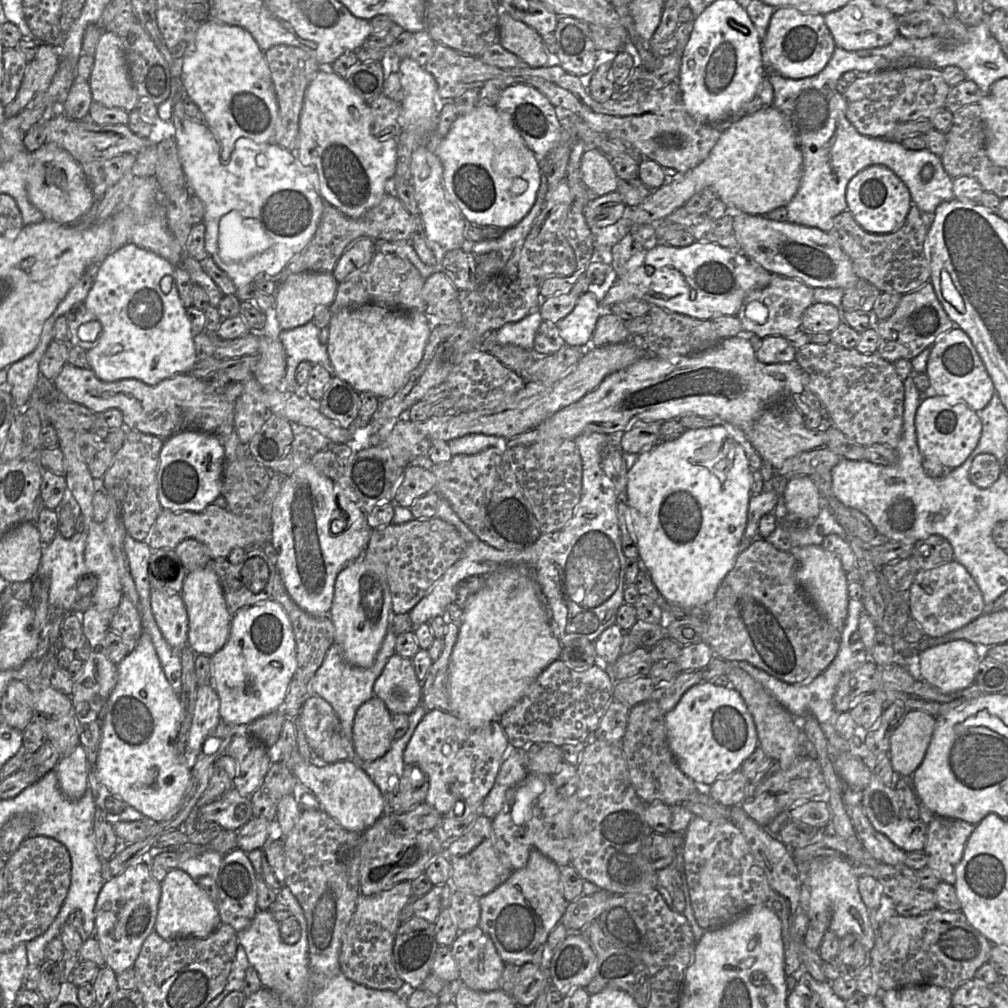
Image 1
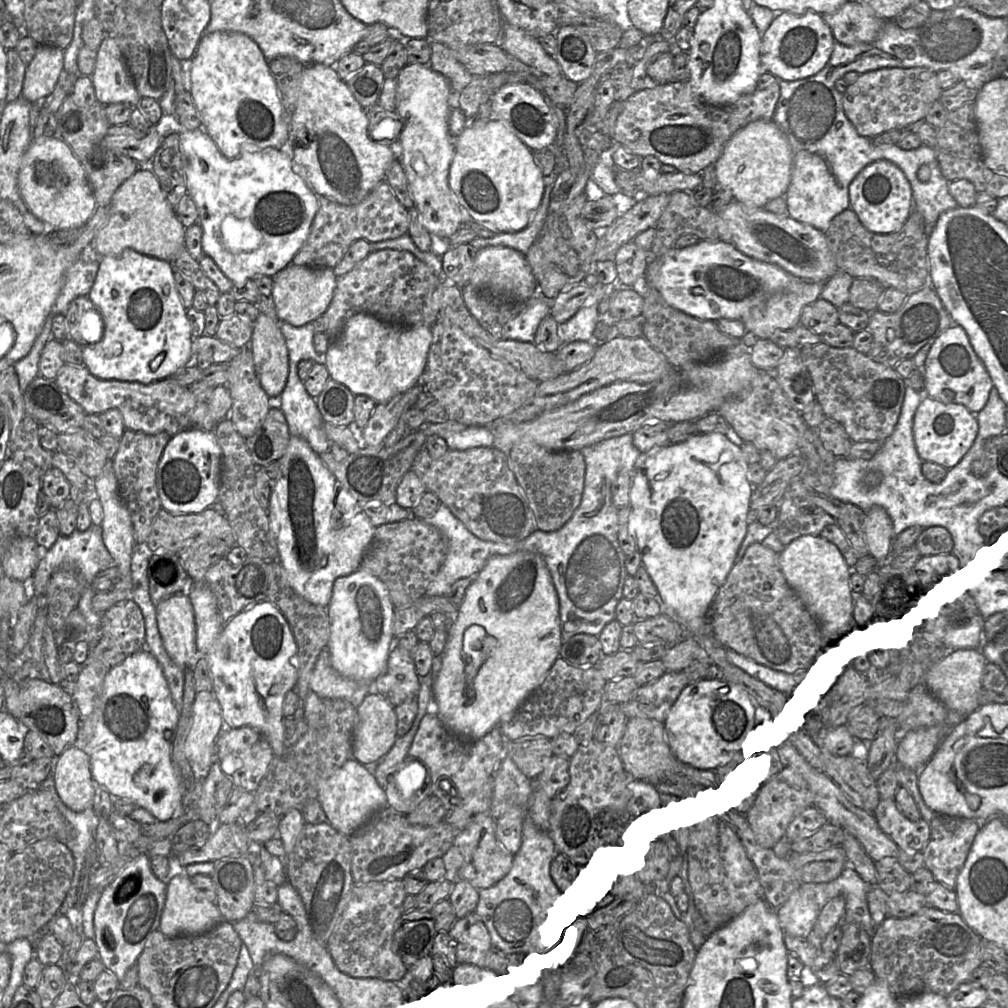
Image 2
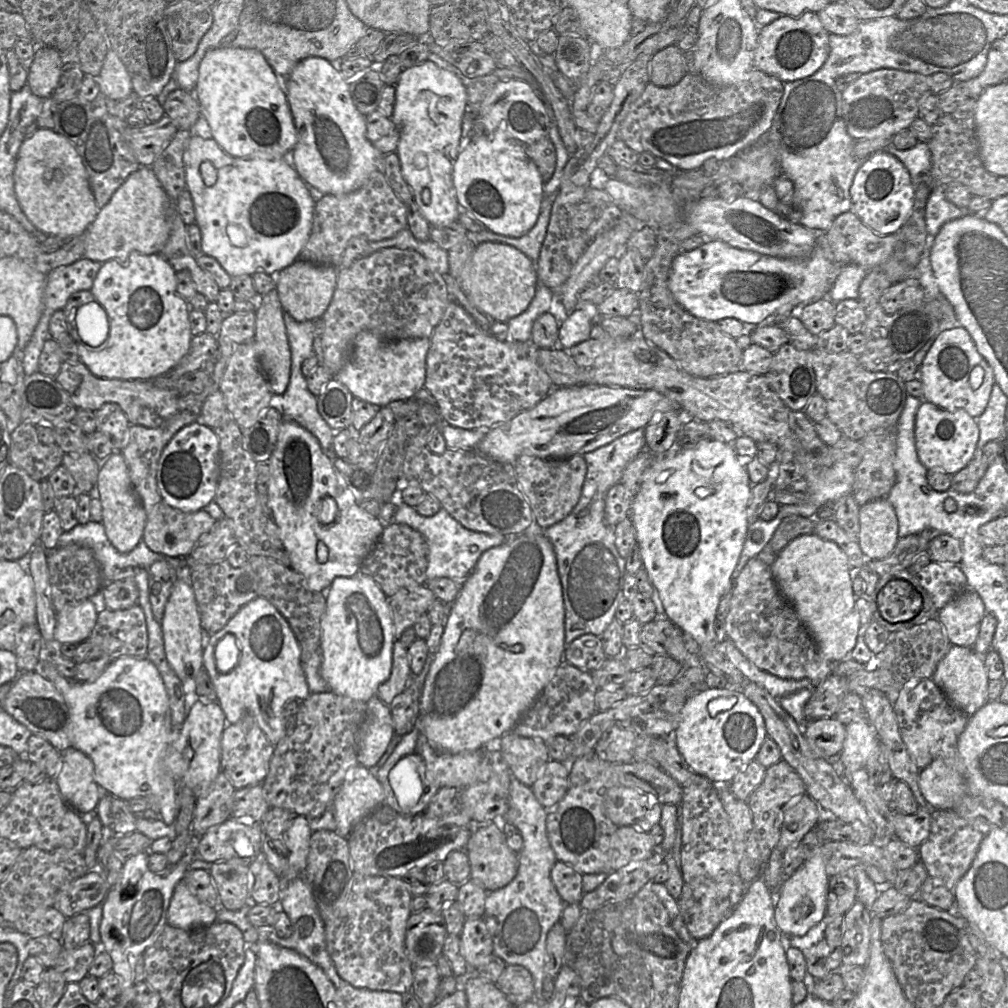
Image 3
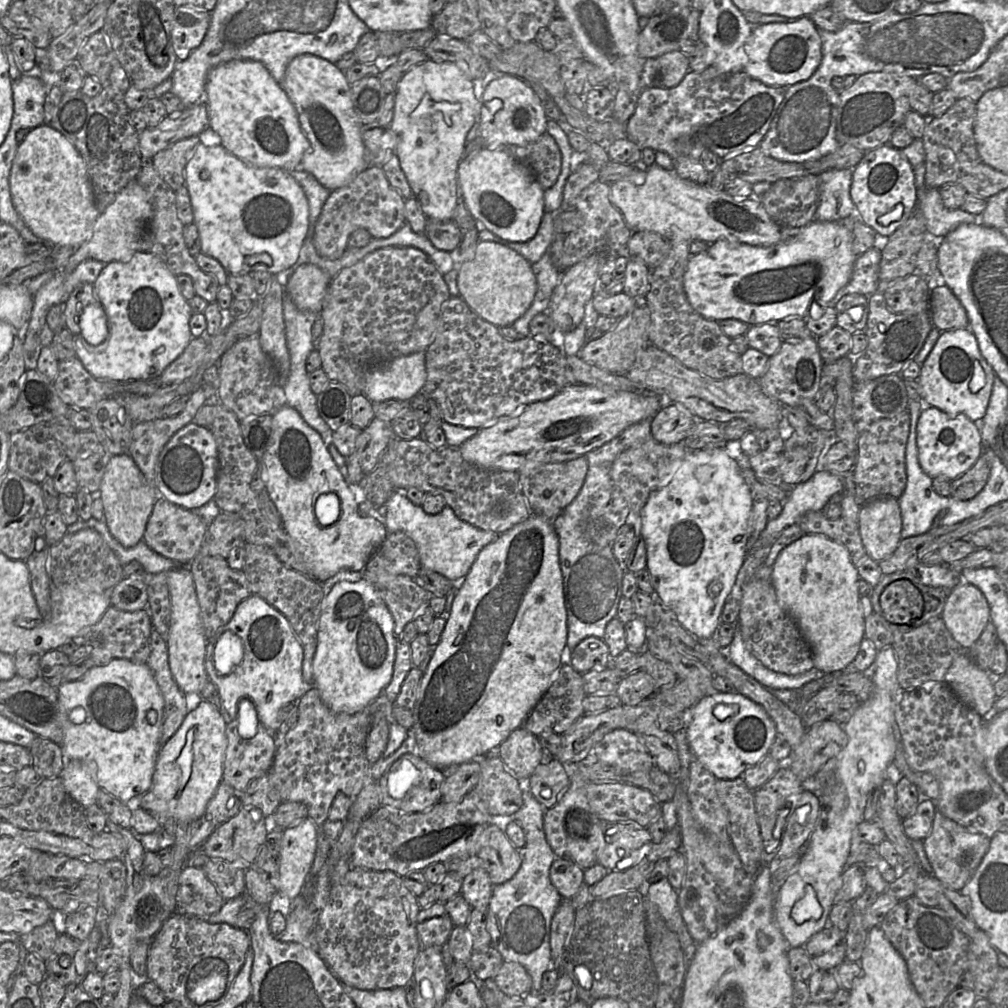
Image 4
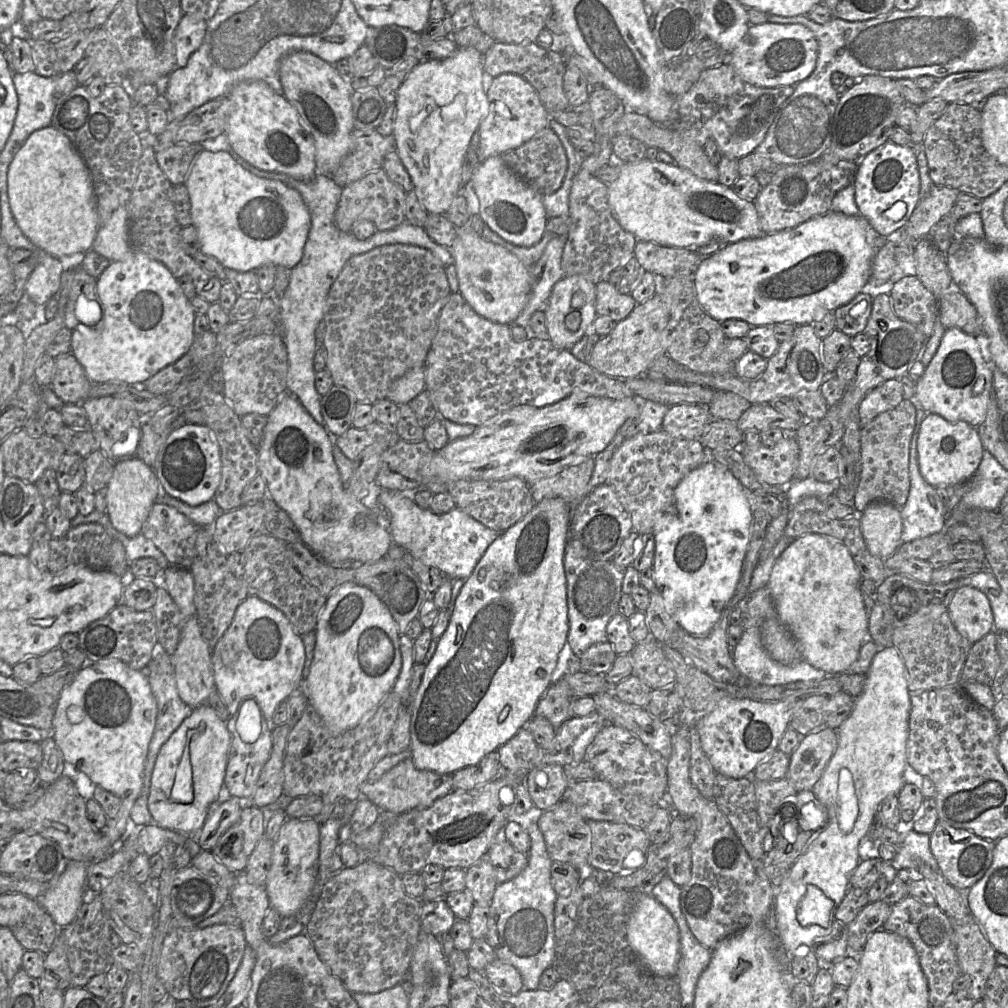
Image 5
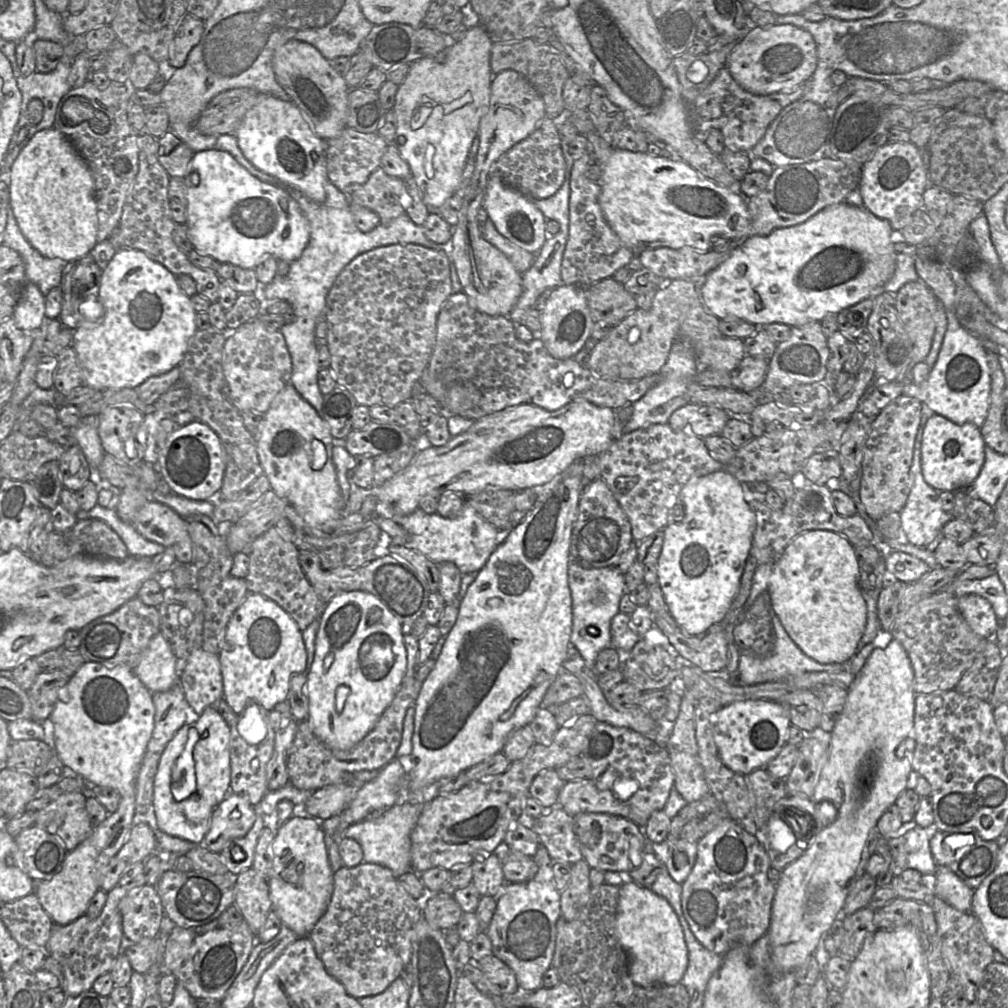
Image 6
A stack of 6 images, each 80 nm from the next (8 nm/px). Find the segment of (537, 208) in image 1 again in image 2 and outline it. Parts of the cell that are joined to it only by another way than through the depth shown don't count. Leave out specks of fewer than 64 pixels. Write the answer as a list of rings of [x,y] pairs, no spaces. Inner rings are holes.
[[[553,170],[549,176],[543,177],[545,189],[541,203],[535,211],[533,218],[523,230],[518,232],[501,232],[490,238],[477,236],[470,242],[471,245],[476,250],[487,246],[505,246],[518,250],[525,255],[544,226],[550,203],[551,190],[557,176],[558,174],[554,174]]]

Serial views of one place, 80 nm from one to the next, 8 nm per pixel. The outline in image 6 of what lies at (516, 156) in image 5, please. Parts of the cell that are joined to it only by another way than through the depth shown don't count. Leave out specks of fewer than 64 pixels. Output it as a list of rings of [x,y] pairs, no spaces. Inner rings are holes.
[[[547,115],[532,134],[504,153],[491,169],[491,175],[499,175],[506,186],[531,199],[553,196],[564,183],[565,172],[560,134],[554,120]]]

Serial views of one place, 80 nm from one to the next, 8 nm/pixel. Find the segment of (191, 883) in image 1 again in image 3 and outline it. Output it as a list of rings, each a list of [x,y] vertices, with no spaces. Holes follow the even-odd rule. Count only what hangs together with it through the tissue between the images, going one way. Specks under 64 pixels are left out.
[[[180,881],[174,888],[167,911],[167,924],[184,929],[203,929],[217,921],[217,910],[201,903]]]

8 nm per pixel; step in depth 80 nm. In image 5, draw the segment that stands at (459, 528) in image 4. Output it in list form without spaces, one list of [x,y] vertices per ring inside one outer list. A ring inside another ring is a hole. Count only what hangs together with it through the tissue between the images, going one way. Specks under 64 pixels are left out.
[[[381,490],[379,495],[379,505],[384,509],[381,510],[376,522],[379,520],[380,516],[384,518],[388,517],[389,512],[389,533],[393,544],[401,546],[407,552],[407,555],[414,557],[425,565],[437,568],[445,577],[448,577],[451,580],[468,579],[489,545],[499,534],[503,533],[496,532],[484,526],[457,507],[443,515],[436,515],[429,509],[421,509],[412,500],[411,493]]]

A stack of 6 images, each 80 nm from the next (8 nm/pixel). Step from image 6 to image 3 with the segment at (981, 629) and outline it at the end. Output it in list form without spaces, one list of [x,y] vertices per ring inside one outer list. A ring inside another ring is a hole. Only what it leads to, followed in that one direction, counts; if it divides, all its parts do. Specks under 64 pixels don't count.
[[[968,588],[938,611],[937,617],[952,645],[973,648],[986,613],[981,597]]]

